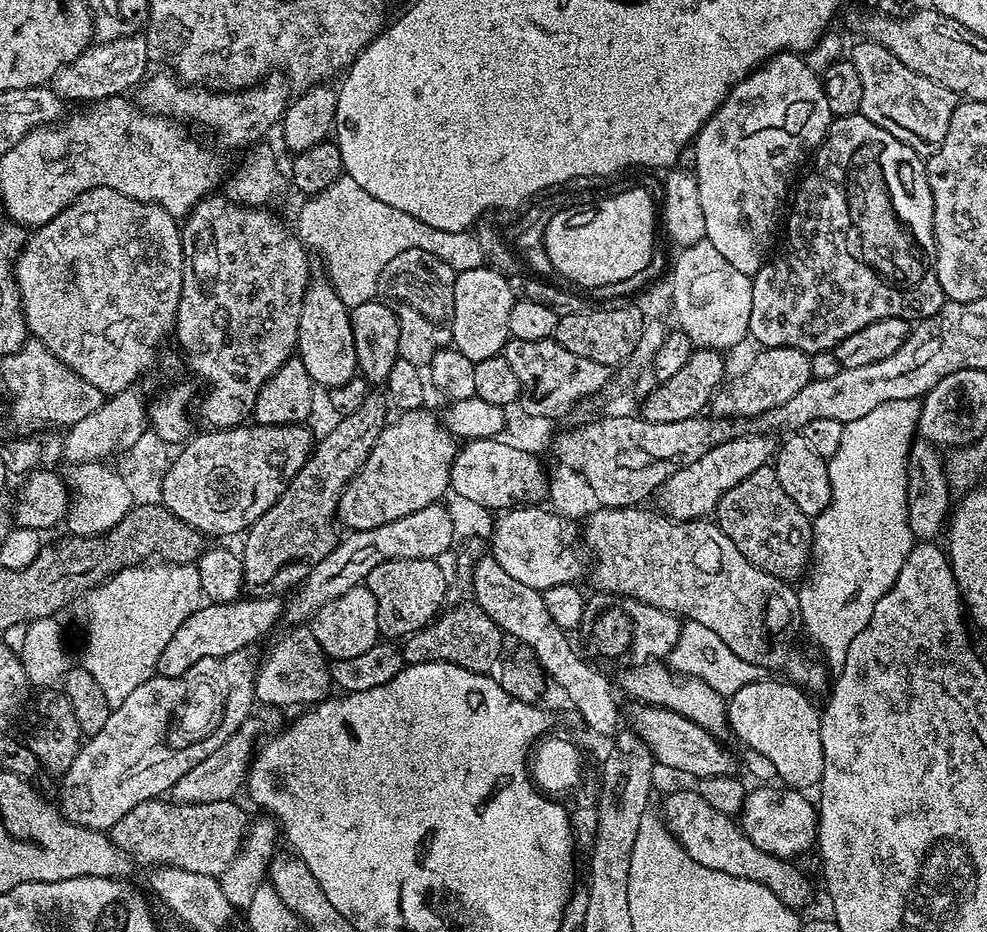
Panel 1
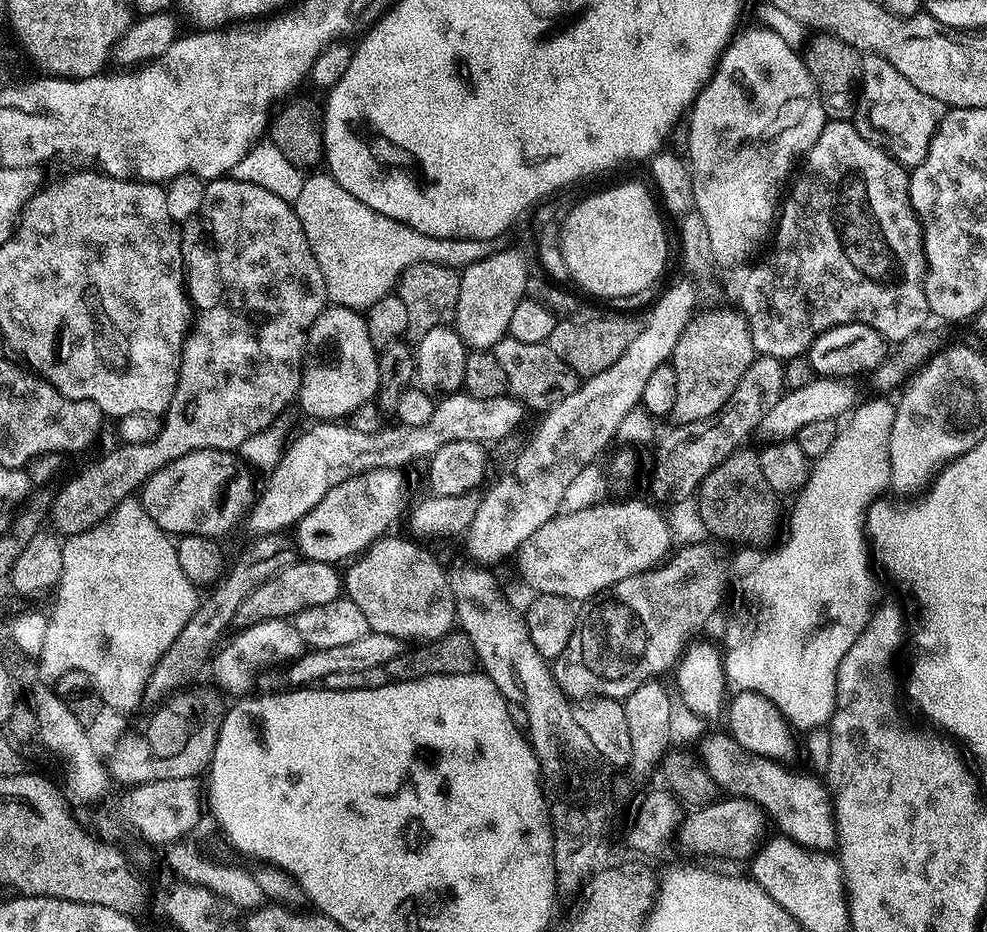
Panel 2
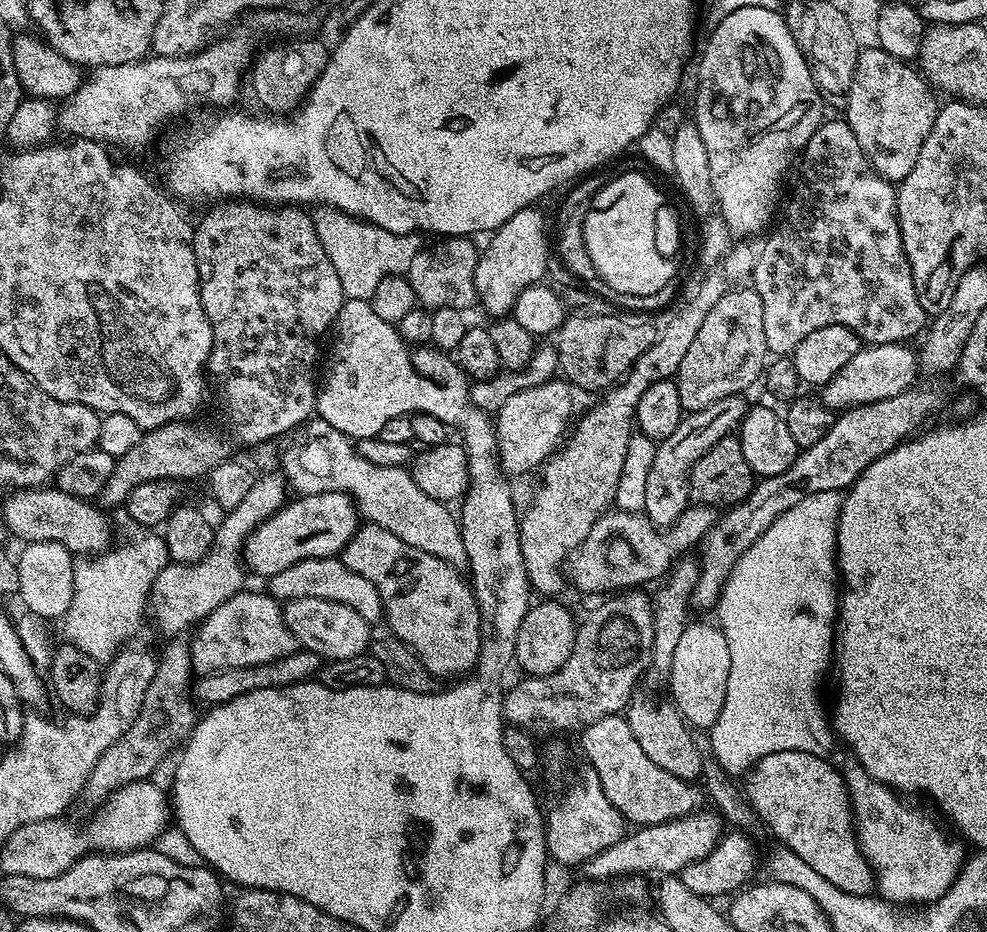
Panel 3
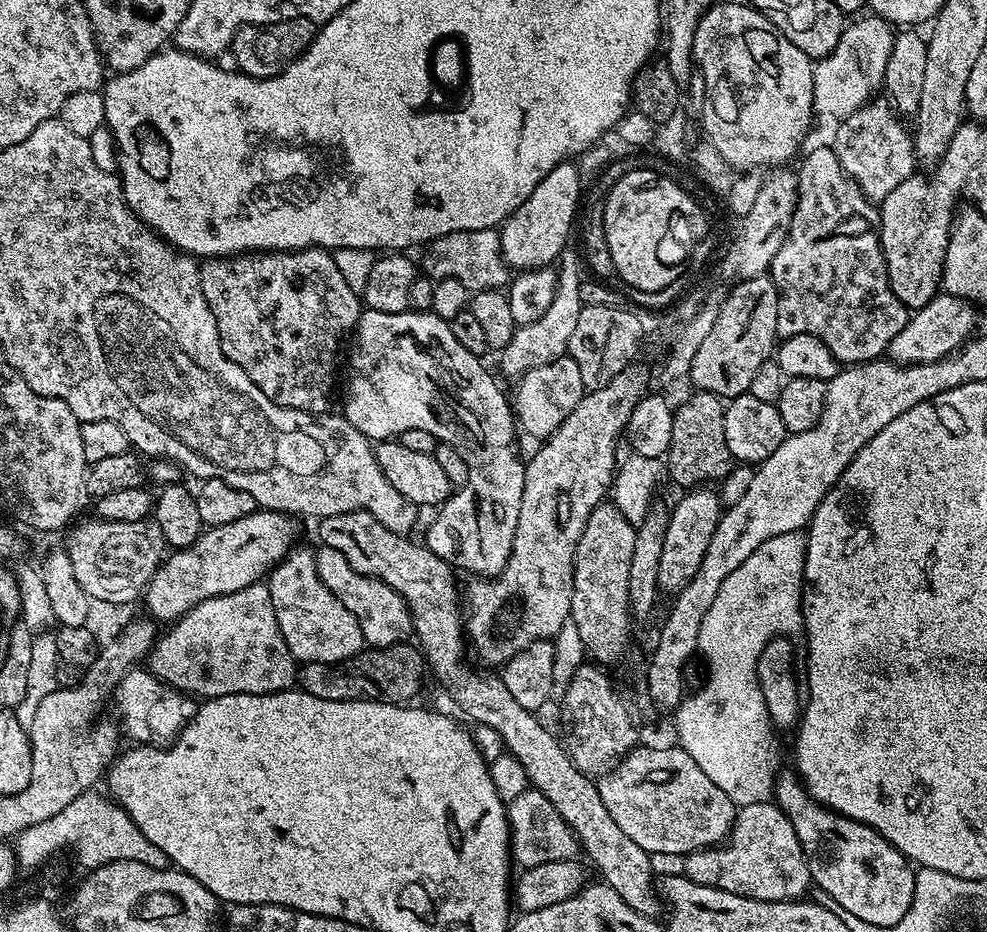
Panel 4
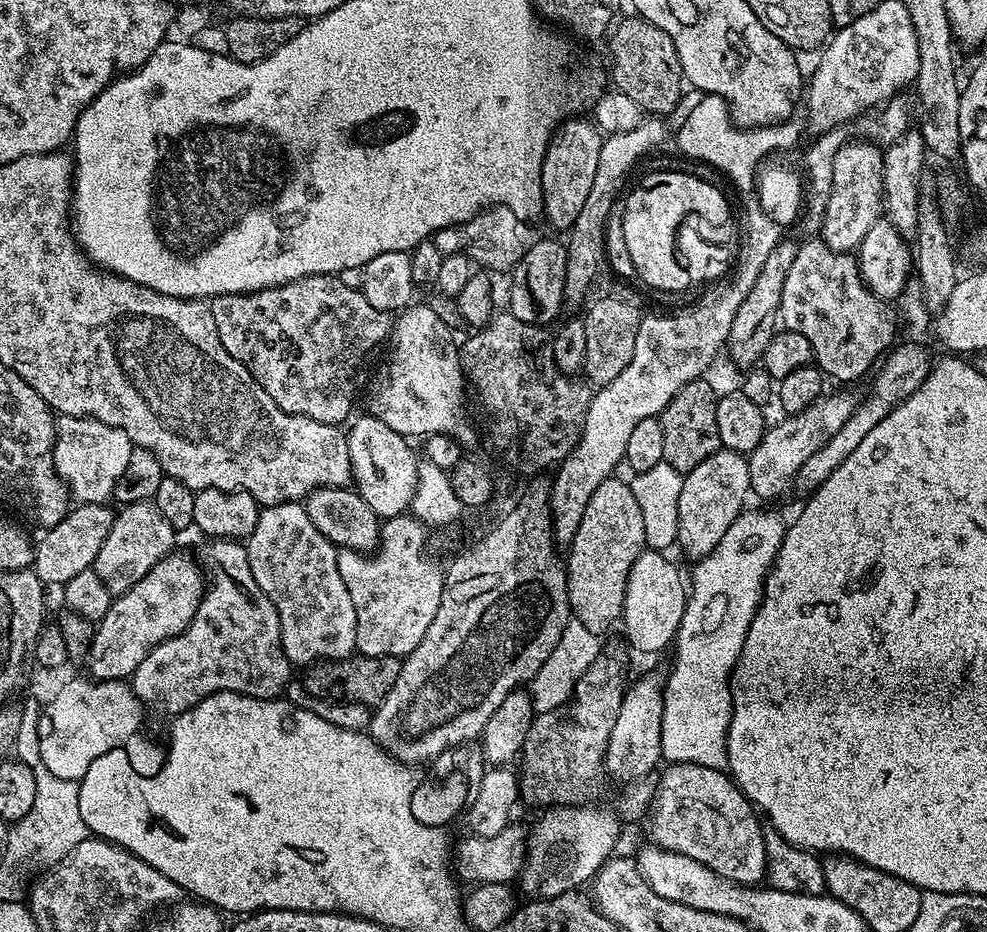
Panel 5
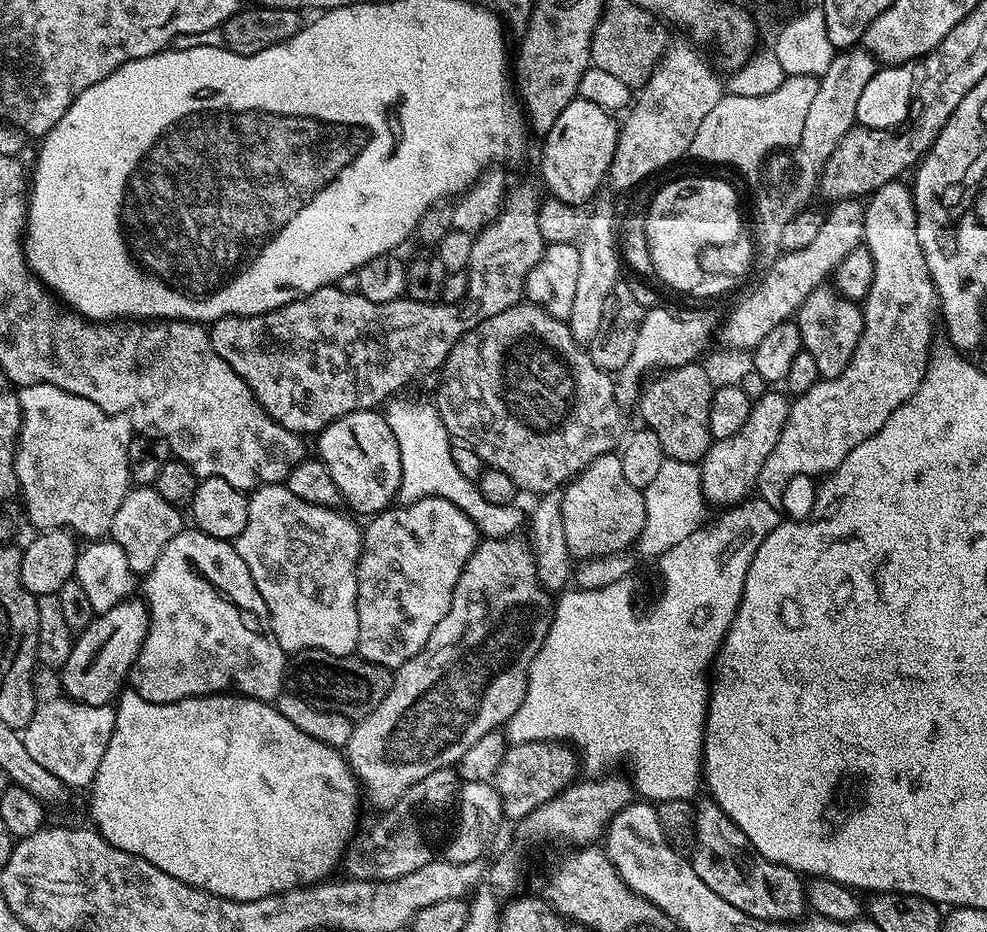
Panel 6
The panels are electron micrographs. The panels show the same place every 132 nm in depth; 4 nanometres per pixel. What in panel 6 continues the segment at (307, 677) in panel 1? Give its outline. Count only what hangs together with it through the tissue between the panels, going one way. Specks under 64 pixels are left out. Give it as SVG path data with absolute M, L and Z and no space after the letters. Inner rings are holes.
M195 526L185 527L183 532L179 532L174 538L170 538L170 542L166 542L166 550L158 554L158 562L154 562L152 569L143 573L142 592L143 588L142 599L148 605L148 633L142 642L142 650L138 650L138 658L130 673L130 688L142 698L146 698L146 702L169 704L191 696L224 694L229 690L242 696L252 696L255 700L272 702L278 693L285 691L286 653L282 646L278 646L278 638L274 638L272 627L268 624L266 602L262 602L262 594L258 594L258 586L254 586L254 578L250 578L250 570L246 570L246 562L242 562L235 543L214 538Z

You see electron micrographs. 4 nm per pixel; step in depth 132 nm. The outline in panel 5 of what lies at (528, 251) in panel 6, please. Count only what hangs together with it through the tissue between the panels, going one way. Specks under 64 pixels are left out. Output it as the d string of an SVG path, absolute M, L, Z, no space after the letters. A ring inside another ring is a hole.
M336 274L303 276L277 288L213 296L210 307L222 346L250 370L280 409L337 426L353 415L360 375L368 359L389 343L394 323L389 313L374 310L360 289L350 289Z

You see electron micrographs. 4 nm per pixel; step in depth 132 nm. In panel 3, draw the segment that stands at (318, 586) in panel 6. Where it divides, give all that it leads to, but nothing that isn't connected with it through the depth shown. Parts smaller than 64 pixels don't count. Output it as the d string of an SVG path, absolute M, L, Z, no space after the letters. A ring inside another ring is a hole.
M322 598L289 600L283 605L284 621L297 645L306 651L313 651L325 661L345 660L365 655L374 639L373 629L350 606L338 602L326 602Z

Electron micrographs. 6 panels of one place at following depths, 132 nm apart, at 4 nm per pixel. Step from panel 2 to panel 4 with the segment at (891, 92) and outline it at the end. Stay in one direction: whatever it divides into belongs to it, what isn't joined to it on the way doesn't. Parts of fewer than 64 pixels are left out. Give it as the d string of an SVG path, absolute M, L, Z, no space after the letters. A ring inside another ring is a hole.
M876 98L835 125L834 151L838 162L846 175L873 202L884 200L886 194L894 190L894 186L902 186L902 182L906 182L906 178L910 178L917 171L914 136L909 125L907 128L903 123L907 124L891 104Z

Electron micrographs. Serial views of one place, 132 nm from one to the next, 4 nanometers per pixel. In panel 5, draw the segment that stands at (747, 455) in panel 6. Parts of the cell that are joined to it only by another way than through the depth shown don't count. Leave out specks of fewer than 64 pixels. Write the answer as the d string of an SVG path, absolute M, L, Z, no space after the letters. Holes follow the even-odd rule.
M721 448L706 458L705 462L700 462L694 470L683 475L682 494L678 494L678 534L676 544L686 555L692 556L693 561L701 560L703 556L708 556L716 547L718 542L722 542L722 534L730 530L730 526L745 511L747 500L750 500L751 488L750 472L747 457L743 453L730 451Z

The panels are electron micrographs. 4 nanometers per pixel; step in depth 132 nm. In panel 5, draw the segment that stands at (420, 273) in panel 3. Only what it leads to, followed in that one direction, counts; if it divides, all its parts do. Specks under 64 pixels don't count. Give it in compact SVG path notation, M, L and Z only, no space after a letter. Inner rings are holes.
M496 204L492 208L485 208L483 212L479 212L466 222L438 230L434 239L444 257L463 252L464 255L472 257L477 265L487 269L489 273L497 274L496 272L504 271L507 273L516 267L522 254L528 248L530 243L528 228L526 221L518 218L514 210L510 210L504 204Z

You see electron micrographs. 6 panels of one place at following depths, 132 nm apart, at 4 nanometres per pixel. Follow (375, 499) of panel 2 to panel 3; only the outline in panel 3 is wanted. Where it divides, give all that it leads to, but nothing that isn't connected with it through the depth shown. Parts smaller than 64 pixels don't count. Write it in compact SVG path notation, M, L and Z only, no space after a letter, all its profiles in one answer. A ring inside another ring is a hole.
M319 492L313 496L300 496L296 501L285 503L283 508L266 518L248 535L244 543L242 563L249 573L252 572L261 578L267 578L286 570L286 566L294 566L294 562L302 562L306 558L339 557L350 538L356 533L358 527L358 513L352 499L344 492Z

